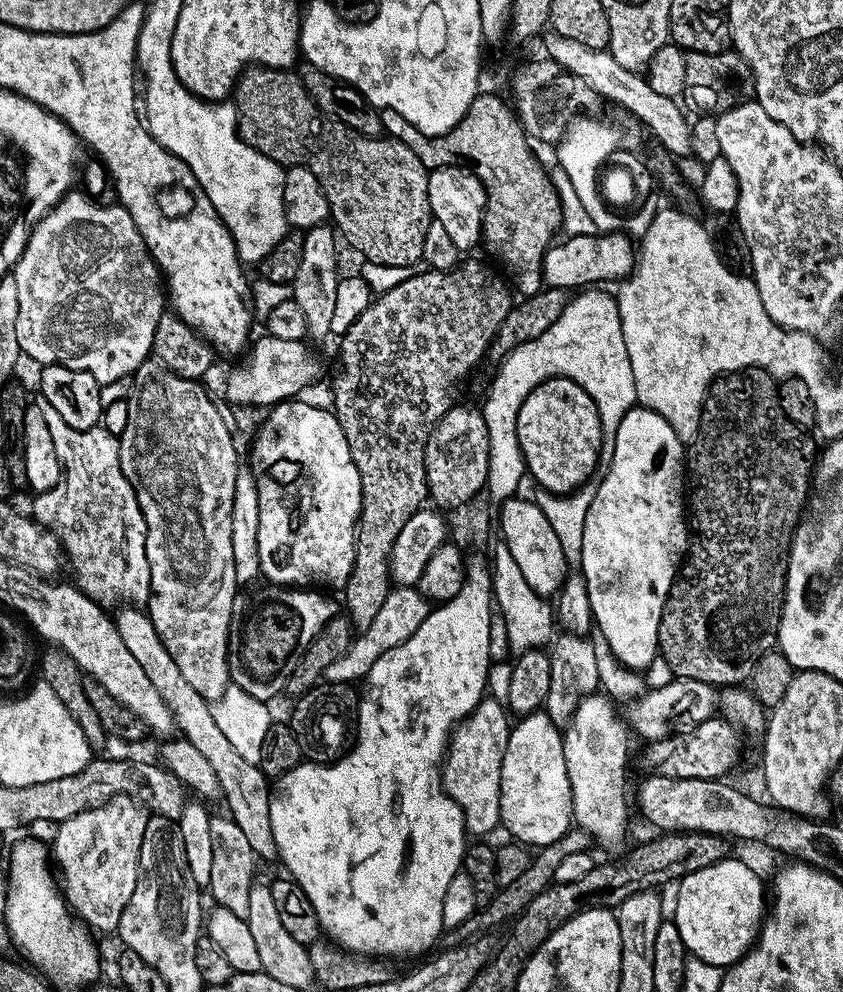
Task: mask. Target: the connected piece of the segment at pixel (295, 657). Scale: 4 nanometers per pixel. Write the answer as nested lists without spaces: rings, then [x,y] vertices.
[[[269,583],[268,588],[260,588],[256,593],[248,592],[252,590],[244,590],[239,593],[236,597],[236,606],[232,613],[232,631],[230,633],[230,651],[228,654],[228,670],[230,673],[230,680],[235,687],[246,690],[246,694],[250,694],[250,698],[258,698],[265,702],[272,702],[279,692],[283,693],[288,687],[288,676],[294,670],[294,666],[301,658],[304,657],[305,650],[310,646],[310,642],[314,637],[320,635],[323,632],[327,624],[338,615],[338,604],[331,600],[328,596],[323,596],[323,591],[312,590],[316,592],[307,592],[309,589],[304,586],[281,586],[279,584]]]

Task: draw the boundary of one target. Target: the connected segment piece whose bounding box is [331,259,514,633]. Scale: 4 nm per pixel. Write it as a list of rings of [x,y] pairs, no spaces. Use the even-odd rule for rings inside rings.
[[[461,259],[456,267],[451,268],[448,272],[423,271],[417,271],[410,278],[398,282],[398,286],[379,293],[361,316],[353,322],[348,332],[341,335],[338,340],[340,342],[340,369],[337,370],[336,377],[332,380],[333,405],[331,404],[331,407],[334,409],[336,421],[342,426],[342,434],[346,434],[346,442],[350,446],[354,466],[358,466],[358,478],[362,482],[362,506],[360,507],[360,518],[356,521],[354,566],[350,570],[350,578],[342,585],[344,604],[348,607],[346,615],[351,620],[353,629],[357,633],[364,632],[366,626],[370,626],[370,622],[374,622],[374,617],[378,615],[382,602],[386,602],[386,594],[390,591],[389,560],[391,551],[394,548],[395,538],[401,533],[402,526],[409,521],[415,512],[423,509],[429,499],[428,483],[426,482],[426,462],[424,461],[426,442],[430,438],[432,431],[436,429],[436,423],[454,406],[455,400],[452,399],[456,396],[456,384],[462,383],[483,362],[484,356],[486,360],[492,346],[492,339],[498,334],[506,314],[511,310],[514,303],[509,281],[503,275],[500,277],[490,265],[483,264],[480,260]]]

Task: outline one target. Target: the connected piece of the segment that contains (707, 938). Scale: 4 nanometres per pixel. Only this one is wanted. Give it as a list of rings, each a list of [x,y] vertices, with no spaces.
[[[729,858],[714,862],[714,866],[706,866],[706,870],[694,870],[694,874],[686,874],[678,881],[677,888],[680,889],[676,892],[674,922],[689,953],[721,970],[727,970],[737,964],[748,949],[755,945],[766,915],[766,884],[760,881],[759,874],[750,865]]]

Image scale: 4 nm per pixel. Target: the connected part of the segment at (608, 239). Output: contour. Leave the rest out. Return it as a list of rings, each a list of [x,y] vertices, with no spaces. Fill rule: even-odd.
[[[627,235],[568,236],[562,240],[553,243],[544,255],[544,284],[549,288],[576,290],[581,286],[599,285],[596,284],[599,280],[620,282],[634,267],[634,244]]]

